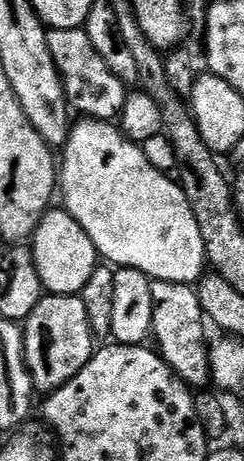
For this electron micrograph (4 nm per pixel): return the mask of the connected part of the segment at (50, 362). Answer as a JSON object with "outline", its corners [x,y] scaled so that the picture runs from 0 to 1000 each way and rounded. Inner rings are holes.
{"outline":[[[225,636],[176,642],[172,653],[148,657],[131,683],[98,698],[86,740],[90,757],[107,764],[107,800],[123,807],[123,826],[172,857],[225,852],[262,839],[262,831],[295,824],[393,764],[393,733],[361,701],[361,675],[320,640],[266,644]]]}

